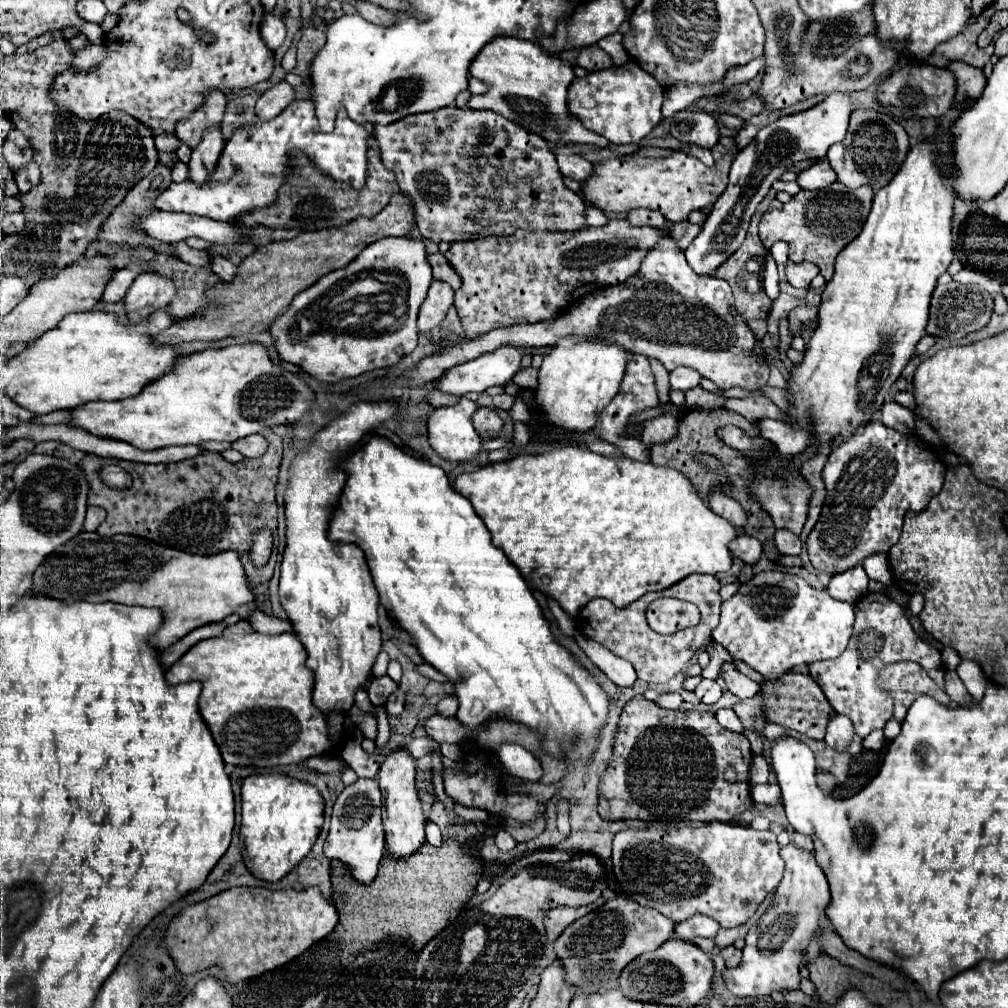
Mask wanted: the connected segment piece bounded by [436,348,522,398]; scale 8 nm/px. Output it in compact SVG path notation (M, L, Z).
M500 348L490 356L480 356L478 360L452 366L440 376L436 388L462 398L468 392L484 392L490 386L502 386L514 378L520 370L522 354L516 348Z

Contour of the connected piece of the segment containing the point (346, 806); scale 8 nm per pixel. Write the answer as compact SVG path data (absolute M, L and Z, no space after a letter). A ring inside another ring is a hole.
M360 778L352 786L346 786L334 802L330 834L324 842L324 856L342 862L350 870L350 876L366 886L376 878L378 864L384 856L384 828L380 818L380 806L382 794L376 778Z

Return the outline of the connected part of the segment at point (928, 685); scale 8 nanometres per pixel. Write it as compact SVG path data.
M896 662L882 668L880 686L890 692L894 700L894 718L898 722L904 720L908 708L920 694L928 694L936 702L940 700L944 706L952 704L950 696L944 690L936 688L936 684L932 684L932 680L916 662Z

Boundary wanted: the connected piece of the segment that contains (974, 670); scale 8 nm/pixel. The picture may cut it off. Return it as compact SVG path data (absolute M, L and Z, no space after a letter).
M960 662L956 674L964 682L964 686L970 692L970 696L974 698L974 702L980 702L984 698L984 690L986 690L986 684L988 684L980 666L976 662Z

